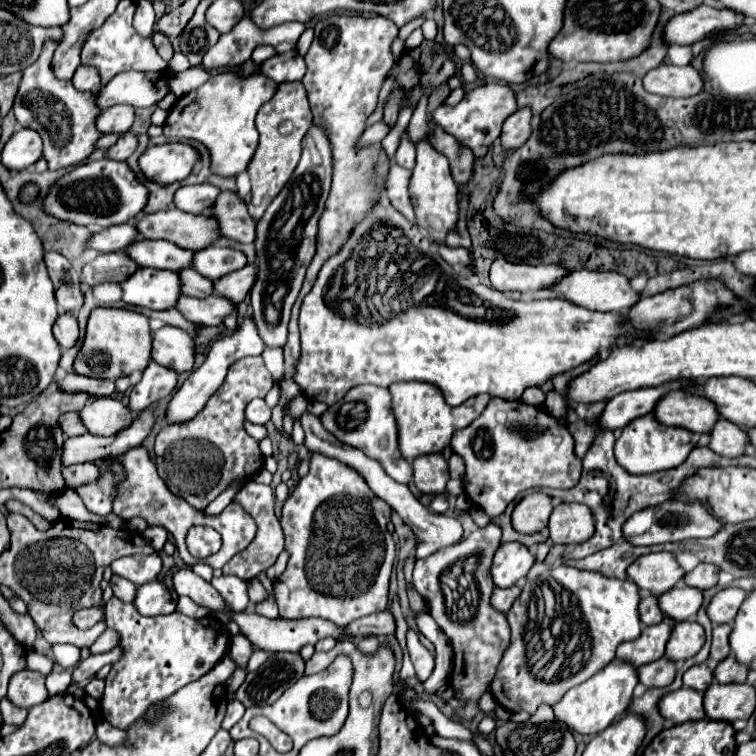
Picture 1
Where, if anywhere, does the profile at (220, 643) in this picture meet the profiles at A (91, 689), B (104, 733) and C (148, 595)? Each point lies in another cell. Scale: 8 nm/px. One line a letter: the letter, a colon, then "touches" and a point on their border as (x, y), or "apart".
A: touches (103, 689)
B: touches (112, 724)
C: touches (150, 616)

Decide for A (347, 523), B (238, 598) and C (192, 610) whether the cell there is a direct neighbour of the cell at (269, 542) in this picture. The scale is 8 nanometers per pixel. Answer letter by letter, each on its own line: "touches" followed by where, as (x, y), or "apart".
A: touches (283, 533)
B: touches (235, 576)
C: apart

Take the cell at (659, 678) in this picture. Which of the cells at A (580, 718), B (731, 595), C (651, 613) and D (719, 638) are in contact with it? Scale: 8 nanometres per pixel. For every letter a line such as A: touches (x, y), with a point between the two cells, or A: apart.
A: touches (637, 674)
B: apart
C: apart
D: apart

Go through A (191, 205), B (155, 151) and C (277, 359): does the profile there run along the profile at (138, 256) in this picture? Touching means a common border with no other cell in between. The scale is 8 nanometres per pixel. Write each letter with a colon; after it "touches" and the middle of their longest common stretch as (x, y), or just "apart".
A: apart
B: apart
C: apart

